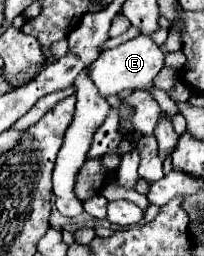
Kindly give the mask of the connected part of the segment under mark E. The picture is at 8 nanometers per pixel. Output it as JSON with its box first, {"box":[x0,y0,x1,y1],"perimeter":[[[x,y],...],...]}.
{"box":[90,36,164,98],"perimeter":[[[136,36],[116,48],[104,50],[92,64],[90,64],[90,80],[94,82],[94,86],[98,88],[98,92],[102,94],[102,98],[108,96],[118,96],[124,90],[154,90],[154,78],[158,76],[158,72],[164,68],[164,54],[162,50],[154,44],[154,40],[150,36]]]}

